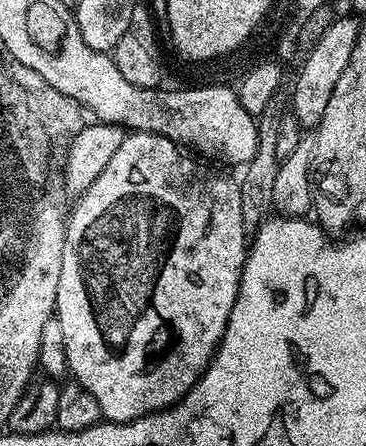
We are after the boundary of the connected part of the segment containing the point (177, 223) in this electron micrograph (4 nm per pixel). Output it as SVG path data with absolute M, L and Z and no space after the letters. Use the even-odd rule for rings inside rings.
M144 131L128 134L123 140L121 149L117 149L117 153L113 153L109 165L105 165L105 169L101 169L101 177L97 177L97 181L93 181L93 185L89 185L89 189L84 195L78 196L77 202L70 208L70 219L67 221L67 232L65 233L65 253L61 253L61 277L57 281L57 301L55 302L54 314L61 321L61 333L65 333L65 357L67 358L68 372L73 376L74 382L80 383L85 389L89 389L89 393L93 393L93 397L97 397L97 405L101 409L103 419L112 423L128 423L142 415L152 415L155 411L164 411L171 404L184 399L191 392L191 388L195 386L199 378L202 377L204 369L211 363L211 358L215 356L215 351L218 349L219 342L223 339L223 334L227 328L229 313L233 313L233 301L237 297L243 263L247 259L247 248L249 246L249 233L243 228L243 222L241 221L239 185L234 178L231 180L227 175L218 175L217 172L202 167L202 165L207 165L200 162L198 158L195 158L195 160L190 159L190 157L195 158L179 144L160 135L145 133Z

